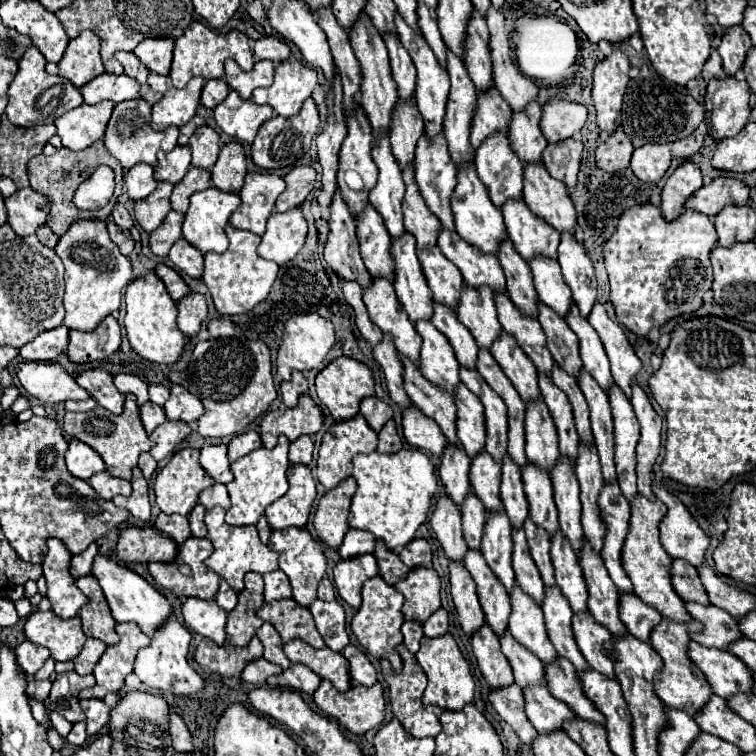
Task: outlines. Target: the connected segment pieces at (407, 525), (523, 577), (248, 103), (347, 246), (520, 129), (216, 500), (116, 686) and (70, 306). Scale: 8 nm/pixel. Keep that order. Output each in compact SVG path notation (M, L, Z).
M404 447L394 455L382 455L378 451L368 455L360 453L352 459L352 465L352 475L358 483L358 489L352 495L352 507L348 513L350 527L370 531L376 539L382 539L388 549L410 543L416 529L426 521L432 499L438 491L438 481L434 477L430 459L418 449Z
M514 529L512 543L514 543L512 567L516 573L516 583L524 589L524 593L528 593L540 605L544 599L544 583L540 581L540 573L538 573L538 569L530 557L528 543L526 543L522 529Z
M230 91L228 97L216 105L214 119L218 127L230 135L238 137L240 141L252 143L260 125L272 119L270 105L256 105L252 99L242 99L236 91Z
M340 189L332 197L330 219L328 219L328 243L324 247L326 263L348 281L358 281L362 287L372 283L370 273L366 271L356 239L356 221L350 213L346 201L340 197Z
M530 101L520 113L512 113L512 129L508 129L508 137L512 141L512 149L524 163L538 163L548 145L538 127L540 115L542 107L538 101Z
M216 483L216 485L208 487L208 489L204 489L204 491L200 493L200 503L202 503L208 511L210 511L212 507L216 507L216 505L220 505L220 507L224 507L224 509L230 509L230 499L228 499L226 485Z
M120 623L116 625L116 633L120 635L120 641L104 651L94 667L96 685L84 689L78 695L80 699L104 699L106 693L120 691L120 687L124 685L124 677L134 669L138 651L150 643L150 637L146 637L136 623Z
M76 221L68 233L60 237L54 251L66 267L64 325L68 329L90 331L100 323L100 319L120 309L122 291L132 281L132 265L110 241L104 221Z

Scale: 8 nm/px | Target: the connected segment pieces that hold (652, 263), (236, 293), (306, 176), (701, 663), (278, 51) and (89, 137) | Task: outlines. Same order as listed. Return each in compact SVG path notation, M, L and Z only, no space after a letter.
M652 203L636 205L630 211L624 211L618 229L604 243L604 261L610 281L610 301L616 309L616 319L628 331L638 337L646 337L652 327L662 327L674 317L684 317L698 311L704 305L704 293L712 285L712 265L710 253L716 247L718 237L710 217L702 213L684 211L676 221L668 223L662 219L662 213Z
M226 225L226 235L230 239L230 247L224 253L206 253L204 255L204 283L212 295L214 307L220 315L240 315L254 309L260 301L266 299L270 287L278 275L278 265L262 259L256 253L260 245L260 237L250 231L240 231L232 225Z
M310 165L294 167L286 177L286 189L276 201L276 211L288 211L300 207L308 193L316 187L316 171Z
M696 641L688 645L688 657L710 681L710 689L718 697L752 691L752 671L730 651L708 649Z
M262 37L262 39L254 41L254 57L256 59L270 59L278 65L288 55L290 55L288 43L278 37Z
M100 101L96 105L82 103L78 109L72 109L70 113L58 117L54 125L58 129L62 145L72 151L82 151L90 147L94 141L102 139L112 109L112 101Z

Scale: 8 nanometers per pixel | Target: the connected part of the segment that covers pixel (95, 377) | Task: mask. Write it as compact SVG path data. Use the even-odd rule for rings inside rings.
M90 369L76 377L76 383L84 387L102 407L112 411L114 415L120 415L124 409L124 395L116 389L112 375L104 369Z

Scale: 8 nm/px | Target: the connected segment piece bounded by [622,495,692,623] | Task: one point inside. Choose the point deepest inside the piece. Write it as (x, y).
(646, 563)

